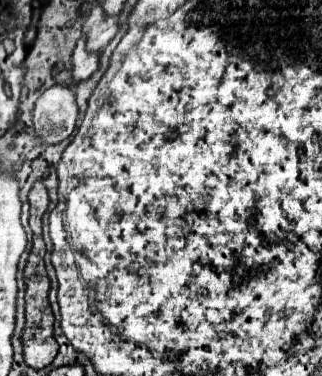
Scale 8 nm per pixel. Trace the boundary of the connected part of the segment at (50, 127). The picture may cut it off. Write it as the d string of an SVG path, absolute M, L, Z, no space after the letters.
M56 84L48 88L36 102L32 122L36 134L42 142L58 144L68 138L78 120L78 102L76 94L66 84Z

